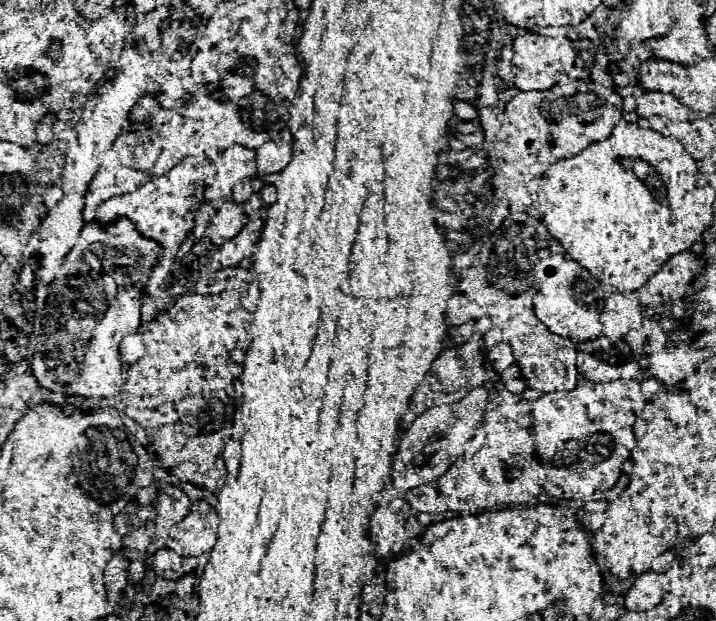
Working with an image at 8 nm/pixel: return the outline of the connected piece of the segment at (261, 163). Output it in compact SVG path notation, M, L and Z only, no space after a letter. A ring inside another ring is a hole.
M286 127L284 131L280 131L274 139L266 139L258 151L256 151L256 159L258 159L258 173L274 173L280 171L284 165L288 165L288 161L292 159L292 133Z

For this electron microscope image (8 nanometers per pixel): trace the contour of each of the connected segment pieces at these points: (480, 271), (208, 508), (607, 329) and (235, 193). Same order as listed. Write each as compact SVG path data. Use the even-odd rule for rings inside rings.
M508 213L500 227L480 247L480 253L458 283L456 293L448 299L444 313L450 325L462 325L488 315L492 319L492 329L484 337L486 347L498 341L508 343L522 379L540 393L572 391L578 383L572 341L548 333L532 313L532 301L540 289L542 277L562 261L564 249L548 233L542 221L530 219L522 213Z
M198 501L184 519L166 531L166 547L182 557L208 553L216 541L216 525L216 509L206 501Z
M612 291L600 313L600 331L606 337L622 337L640 329L640 311L630 295Z
M242 181L242 183L236 183L234 185L234 189L232 189L232 199L236 201L236 203L244 203L246 199L248 199L248 195L250 195L250 185L246 183L246 181Z

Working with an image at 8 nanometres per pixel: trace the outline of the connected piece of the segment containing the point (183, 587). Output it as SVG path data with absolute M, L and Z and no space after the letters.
M186 573L184 577L180 577L180 579L176 579L176 581L174 581L174 593L176 593L176 595L180 595L180 597L188 595L188 593L192 591L192 583L194 583L192 573Z

